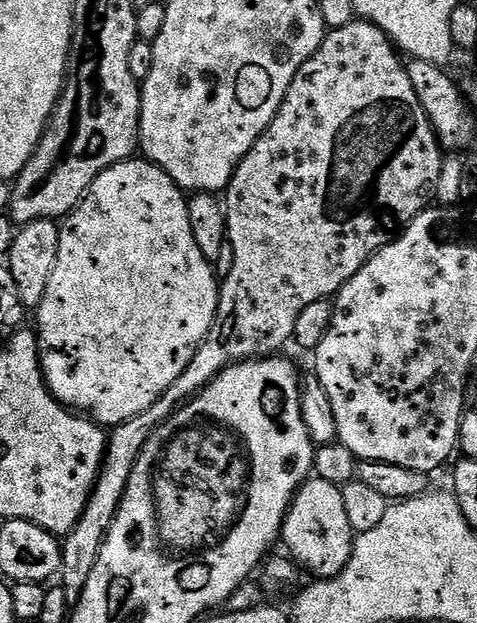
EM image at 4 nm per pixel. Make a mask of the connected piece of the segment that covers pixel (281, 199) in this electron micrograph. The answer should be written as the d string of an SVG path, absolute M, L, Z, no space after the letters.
M359 18L352 20L350 26L331 29L325 35L315 54L300 67L298 74L294 74L294 82L290 82L290 98L282 102L282 106L276 111L276 116L270 122L270 126L261 134L258 142L254 142L254 146L248 151L246 158L242 158L242 162L236 168L236 173L232 175L232 181L227 186L226 211L228 214L228 238L226 242L234 250L234 266L230 266L230 270L223 273L220 280L218 310L203 344L198 346L198 350L194 354L190 366L186 366L186 370L172 383L170 390L166 390L158 398L158 402L154 402L154 406L150 406L150 410L142 410L142 414L134 414L134 418L115 425L107 433L108 447L104 450L104 461L100 467L96 485L92 487L92 493L86 502L84 513L78 518L74 530L63 537L62 547L60 549L58 584L59 587L63 588L69 605L75 606L78 603L82 590L86 586L86 581L90 579L90 573L94 571L94 562L98 562L98 554L102 550L102 542L114 522L116 511L120 505L120 500L124 497L124 491L128 485L128 479L132 473L134 462L138 458L142 446L146 446L150 434L154 434L154 430L159 424L171 418L172 413L180 405L188 403L218 373L226 370L231 364L238 364L241 360L254 360L279 353L283 349L280 347L292 340L294 322L298 322L298 314L302 314L302 310L306 310L306 306L310 306L310 302L318 302L319 300L327 300L335 297L340 288L346 286L346 282L350 282L350 278L354 278L354 274L358 274L358 270L362 270L362 266L366 266L366 262L375 252L385 248L388 241L396 239L411 224L414 218L422 215L425 211L423 208L428 204L428 199L430 201L433 199L438 178L442 174L444 167L446 167L446 160L444 160L443 155L445 156L445 153L440 147L439 140L436 139L436 131L432 128L432 124L428 120L426 110L422 106L422 102L418 102L418 94L414 94L414 86L410 86L410 78L408 77L408 69L405 61L398 55L397 49L394 47L392 41L389 40L386 33L377 24L371 24L369 20L361 20Z

